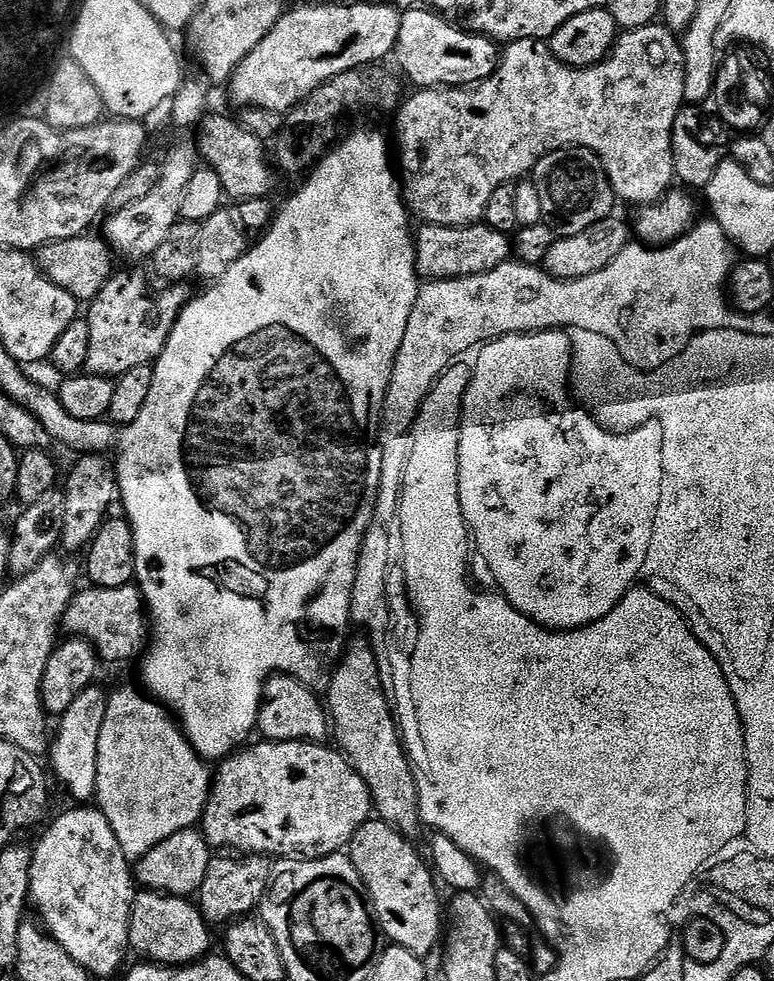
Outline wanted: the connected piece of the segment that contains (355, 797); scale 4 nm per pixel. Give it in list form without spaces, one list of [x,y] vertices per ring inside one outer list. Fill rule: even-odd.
[[[259,743],[219,761],[216,781],[211,781],[202,804],[205,838],[216,848],[233,848],[252,856],[281,856],[284,862],[336,856],[339,848],[357,835],[356,827],[370,814],[370,795],[363,778],[339,751],[331,752],[320,744]]]

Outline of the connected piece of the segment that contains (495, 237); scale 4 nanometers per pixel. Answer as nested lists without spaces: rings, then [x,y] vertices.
[[[477,222],[475,224],[468,224],[465,228],[447,228],[446,226],[442,226],[441,224],[424,224],[421,227],[421,232],[418,231],[415,233],[414,236],[414,243],[416,246],[416,271],[418,273],[419,279],[424,282],[431,282],[433,280],[462,280],[466,279],[468,276],[481,276],[484,273],[493,272],[494,269],[497,268],[500,264],[507,264],[509,263],[510,257],[513,255],[514,252],[514,244],[511,239],[508,240],[506,237],[503,236],[502,233],[499,232],[496,228],[491,228],[488,225],[488,222]]]

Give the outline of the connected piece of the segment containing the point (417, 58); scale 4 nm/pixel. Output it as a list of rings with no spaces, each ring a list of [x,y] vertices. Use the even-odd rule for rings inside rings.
[[[417,6],[400,17],[400,29],[394,49],[394,60],[400,63],[408,80],[420,90],[429,88],[462,88],[478,84],[498,68],[498,48],[487,36],[455,28],[435,11],[423,12]],[[436,15],[436,16],[435,16]],[[497,51],[497,52],[496,52]]]

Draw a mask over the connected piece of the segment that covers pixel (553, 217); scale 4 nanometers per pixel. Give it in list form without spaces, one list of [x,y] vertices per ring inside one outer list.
[[[566,148],[548,153],[536,163],[530,179],[538,190],[538,203],[541,206],[540,218],[557,237],[563,238],[582,234],[593,228],[600,220],[613,215],[612,200],[614,193],[606,178],[604,169],[595,152],[587,148]]]

